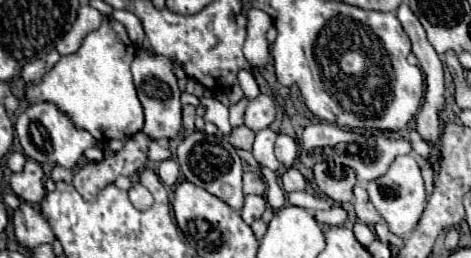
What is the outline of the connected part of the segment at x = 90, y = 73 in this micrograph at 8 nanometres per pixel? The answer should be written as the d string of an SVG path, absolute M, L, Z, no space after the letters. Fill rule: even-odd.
M103 17L101 27L87 33L81 47L75 53L63 55L55 63L55 67L43 77L41 83L25 89L25 99L31 103L33 101L35 103L39 103L39 101L55 103L61 111L65 111L73 119L73 123L77 127L87 129L101 143L107 143L111 139L129 139L131 135L135 135L137 131L143 129L143 107L137 99L137 91L135 91L131 69L129 69L131 61L135 57L135 51L137 51L137 47L131 43L127 29L113 17Z

